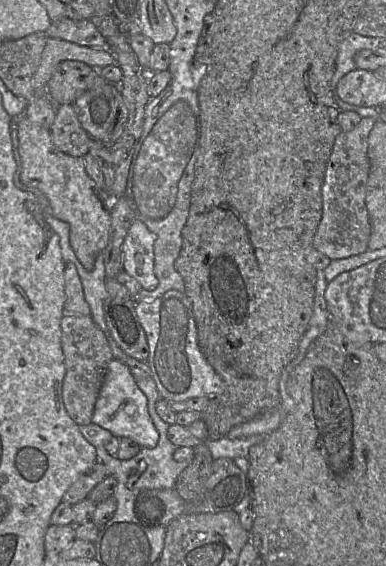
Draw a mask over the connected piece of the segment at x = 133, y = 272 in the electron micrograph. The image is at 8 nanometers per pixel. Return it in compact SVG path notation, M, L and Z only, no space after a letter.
M136 218L123 243L123 269L147 290L157 287L159 281L154 273L154 242L156 234Z

